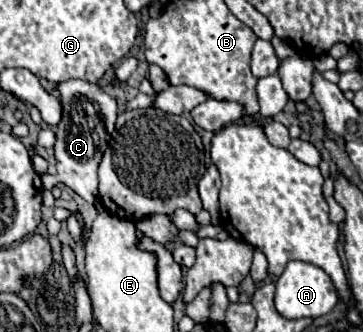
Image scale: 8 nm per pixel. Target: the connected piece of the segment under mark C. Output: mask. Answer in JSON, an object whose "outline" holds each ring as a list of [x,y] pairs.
{"outline":[[[69,79],[59,83],[59,99],[61,99],[61,121],[57,125],[57,141],[55,141],[55,161],[57,161],[57,181],[71,187],[77,195],[81,195],[89,203],[99,203],[99,179],[97,179],[97,167],[99,161],[109,145],[109,131],[107,127],[113,127],[117,119],[117,101],[107,95],[97,83],[91,81],[81,81],[81,79]]]}

